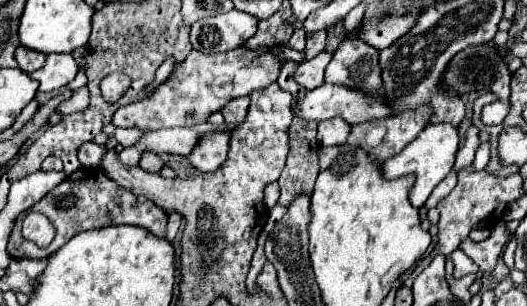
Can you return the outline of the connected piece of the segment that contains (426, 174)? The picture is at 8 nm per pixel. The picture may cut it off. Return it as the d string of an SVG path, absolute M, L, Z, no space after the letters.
M429 124L399 154L395 154L393 158L389 158L381 164L381 174L385 180L395 180L399 176L413 174L415 184L409 192L409 202L411 202L411 206L421 208L425 204L425 200L429 198L429 194L433 192L433 188L451 172L451 168L455 164L457 148L459 148L459 136L457 136L455 126L451 126L451 124Z

